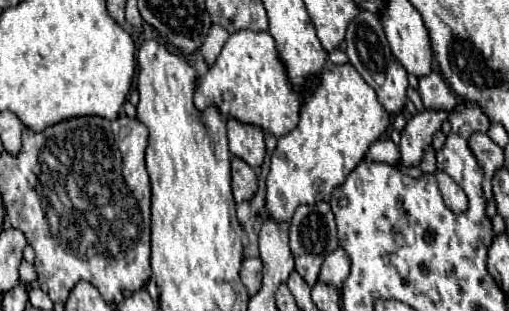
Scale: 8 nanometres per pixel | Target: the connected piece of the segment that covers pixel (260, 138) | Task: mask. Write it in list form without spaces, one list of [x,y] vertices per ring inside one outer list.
[[[227,117],[227,139],[229,139],[229,151],[247,161],[253,169],[257,169],[263,163],[265,133],[261,127]]]

